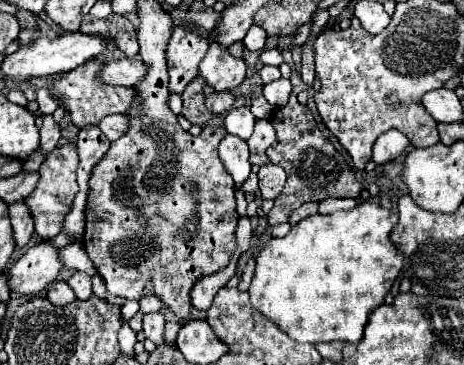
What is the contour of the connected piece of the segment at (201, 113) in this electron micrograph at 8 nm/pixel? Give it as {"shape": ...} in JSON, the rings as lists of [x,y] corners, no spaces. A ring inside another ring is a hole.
{"shape":[[[197,76],[183,90],[183,112],[181,114],[191,124],[199,124],[199,126],[203,126],[203,124],[207,124],[207,122],[217,118],[217,114],[213,114],[213,112],[209,112],[205,108],[203,88],[205,88],[205,80],[201,80],[201,76]]]}

